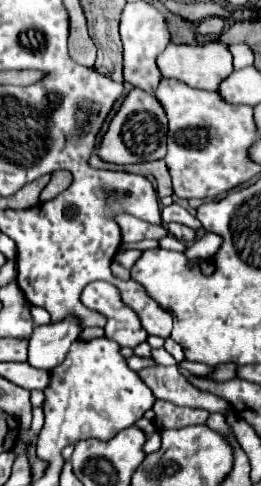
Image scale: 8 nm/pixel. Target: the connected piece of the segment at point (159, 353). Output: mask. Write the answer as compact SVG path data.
M163 347L152 349L151 353L152 353L152 358L158 365L170 366L177 364L173 356L170 353L168 353Z

